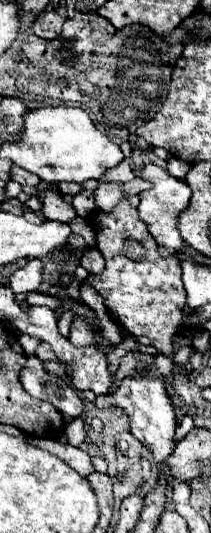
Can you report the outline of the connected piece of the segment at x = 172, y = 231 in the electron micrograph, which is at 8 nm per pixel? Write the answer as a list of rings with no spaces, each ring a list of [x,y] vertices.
[[[152,163],[142,169],[140,177],[146,179],[146,181],[150,181],[152,183],[152,189],[140,193],[138,211],[140,211],[140,217],[148,223],[150,235],[160,245],[160,255],[178,255],[178,253],[182,253],[184,239],[178,233],[178,217],[188,207],[190,187],[184,181],[172,177],[166,169],[162,169],[158,165],[152,165]]]

